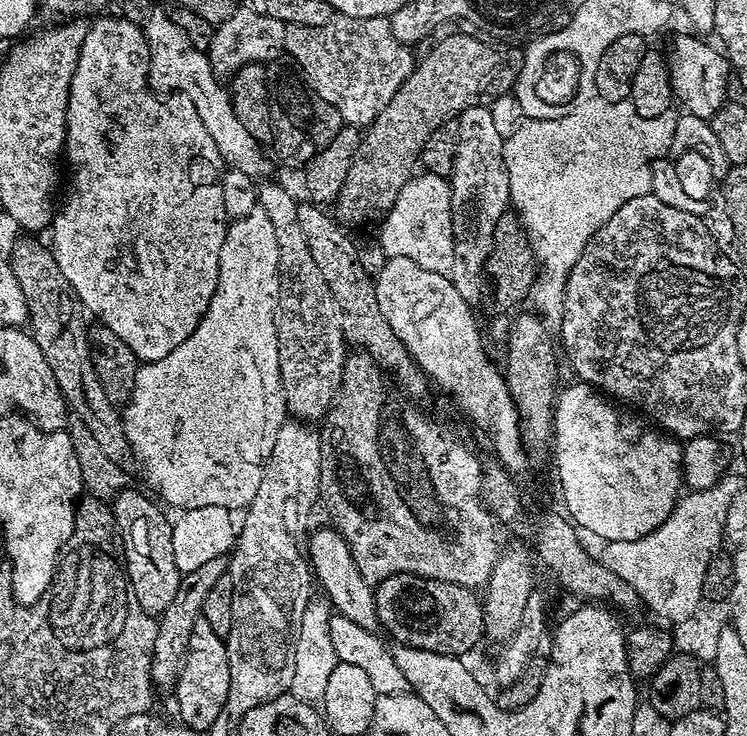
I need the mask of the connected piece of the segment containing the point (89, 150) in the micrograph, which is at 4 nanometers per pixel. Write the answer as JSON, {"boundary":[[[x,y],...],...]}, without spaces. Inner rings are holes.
{"boundary":[[[109,14],[101,15],[99,18],[93,19],[88,25],[88,33],[86,38],[82,42],[82,50],[78,54],[78,62],[76,63],[76,69],[74,70],[74,78],[70,82],[70,98],[68,99],[68,133],[64,139],[66,145],[66,160],[72,163],[72,168],[76,173],[72,176],[72,184],[76,189],[72,192],[72,197],[65,202],[64,205],[59,205],[58,211],[53,215],[52,223],[50,225],[50,233],[52,232],[52,241],[50,241],[50,247],[54,258],[58,262],[58,266],[62,270],[62,274],[66,274],[66,282],[70,282],[70,286],[75,290],[77,296],[80,298],[80,303],[84,305],[85,309],[89,313],[92,312],[97,316],[97,321],[104,322],[107,316],[112,316],[110,320],[110,326],[114,330],[117,341],[121,345],[125,344],[134,355],[137,356],[137,361],[147,362],[150,360],[161,360],[166,358],[166,354],[170,354],[170,350],[178,350],[178,346],[182,346],[182,342],[186,342],[186,338],[190,338],[190,334],[194,334],[194,330],[198,326],[198,322],[206,314],[206,310],[210,306],[210,298],[214,298],[214,290],[218,286],[218,258],[222,254],[222,242],[226,238],[228,233],[228,225],[230,223],[229,216],[226,212],[226,207],[223,205],[223,186],[221,184],[221,175],[224,168],[224,163],[220,159],[220,153],[213,145],[210,133],[206,131],[206,126],[202,126],[202,118],[198,118],[198,110],[194,110],[194,102],[190,102],[190,98],[186,98],[182,95],[175,97],[176,104],[172,104],[167,108],[154,93],[148,89],[148,76],[150,77],[150,69],[152,66],[152,55],[148,49],[148,43],[144,37],[144,31],[142,31],[137,24],[124,19],[123,15],[116,14],[116,16],[108,16]],[[104,240],[109,240],[112,243],[112,264],[108,264],[108,244]]]}

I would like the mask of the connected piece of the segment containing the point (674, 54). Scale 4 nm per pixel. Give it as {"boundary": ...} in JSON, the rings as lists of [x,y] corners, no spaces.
{"boundary":[[[699,35],[676,36],[672,40],[672,49],[667,49],[666,59],[668,61],[668,73],[670,74],[670,86],[672,87],[673,97],[678,101],[685,113],[690,116],[697,116],[706,121],[711,121],[712,115],[721,108],[729,99],[728,96],[728,76],[730,80],[730,65],[728,57],[715,43],[707,44],[707,39]]]}

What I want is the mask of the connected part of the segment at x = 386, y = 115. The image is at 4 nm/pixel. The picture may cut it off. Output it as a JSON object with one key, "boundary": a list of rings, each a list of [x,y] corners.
{"boundary":[[[455,30],[449,32],[449,36],[442,37],[441,40],[425,54],[424,57],[419,57],[418,63],[415,65],[413,72],[408,78],[406,78],[402,86],[399,86],[398,92],[394,94],[394,98],[390,99],[390,102],[386,103],[386,108],[382,110],[376,118],[374,118],[372,124],[363,129],[360,137],[360,145],[354,154],[354,158],[350,162],[350,170],[346,174],[346,182],[342,182],[342,190],[334,202],[334,212],[341,224],[345,226],[353,226],[352,224],[368,224],[371,220],[377,219],[376,221],[379,221],[381,218],[387,216],[388,212],[394,206],[394,202],[398,198],[398,194],[402,190],[402,186],[406,186],[406,182],[411,180],[414,173],[417,171],[420,163],[420,156],[424,152],[426,142],[439,130],[439,128],[441,128],[441,126],[455,121],[460,113],[469,110],[470,107],[482,107],[484,105],[492,106],[499,96],[504,96],[507,92],[509,95],[509,93],[515,89],[516,80],[520,76],[522,62],[524,61],[524,53],[519,47],[512,47],[510,45],[491,45],[489,43],[480,42],[476,38],[468,37],[466,34]]]}

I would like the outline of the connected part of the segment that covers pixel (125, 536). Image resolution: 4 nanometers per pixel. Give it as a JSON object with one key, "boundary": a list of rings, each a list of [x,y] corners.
{"boundary":[[[129,486],[117,493],[110,504],[110,515],[116,519],[122,541],[122,563],[128,573],[130,586],[145,610],[159,614],[166,610],[166,606],[170,606],[174,594],[178,594],[182,575],[178,570],[178,562],[174,562],[173,521],[164,517],[165,509],[151,495],[143,496],[135,492],[134,488]]]}

